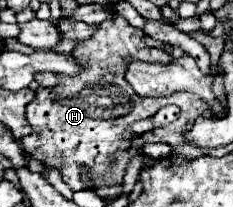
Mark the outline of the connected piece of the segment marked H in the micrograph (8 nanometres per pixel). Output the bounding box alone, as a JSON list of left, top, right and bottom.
[20,16,208,190]

